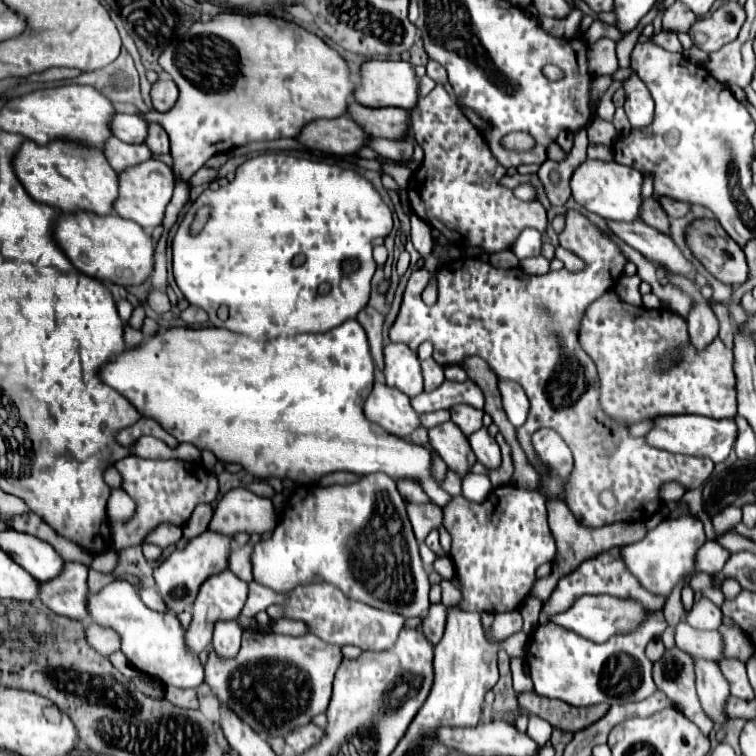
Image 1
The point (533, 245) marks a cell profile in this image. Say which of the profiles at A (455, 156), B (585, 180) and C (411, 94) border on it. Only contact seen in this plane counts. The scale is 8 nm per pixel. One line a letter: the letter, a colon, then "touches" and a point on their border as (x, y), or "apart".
A: touches (522, 230)
B: apart
C: apart

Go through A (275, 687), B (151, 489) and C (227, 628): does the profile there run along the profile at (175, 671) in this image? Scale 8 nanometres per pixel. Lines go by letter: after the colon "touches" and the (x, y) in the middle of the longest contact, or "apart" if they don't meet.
A: touches (203, 674)
B: apart
C: apart

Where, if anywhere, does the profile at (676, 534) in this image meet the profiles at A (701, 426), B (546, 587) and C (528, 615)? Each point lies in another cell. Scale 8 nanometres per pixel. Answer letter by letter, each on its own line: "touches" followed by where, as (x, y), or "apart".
A: apart
B: touches (635, 541)
C: apart

